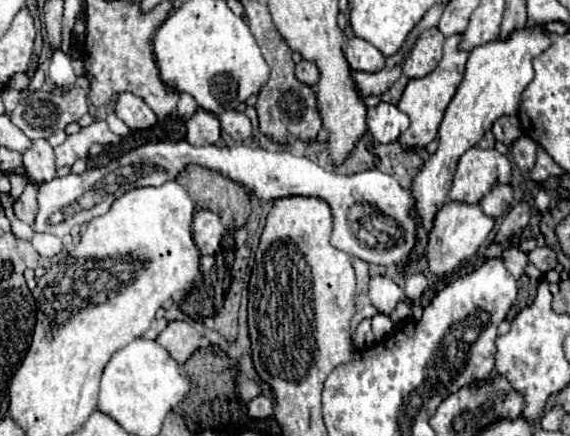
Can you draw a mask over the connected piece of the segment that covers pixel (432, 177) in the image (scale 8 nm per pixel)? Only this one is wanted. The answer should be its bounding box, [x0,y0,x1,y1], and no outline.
[403,24,551,274]

